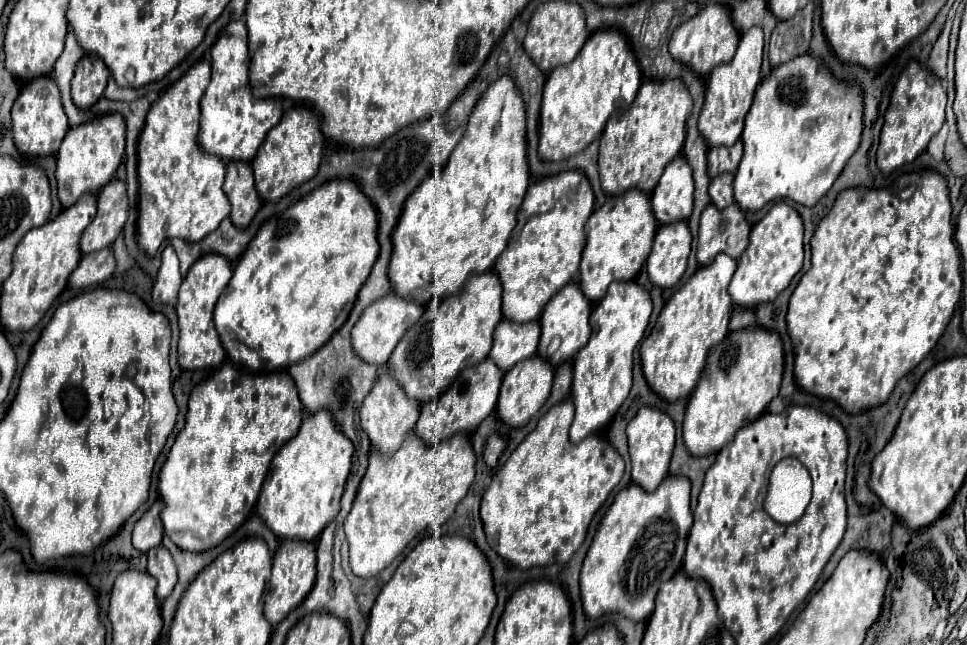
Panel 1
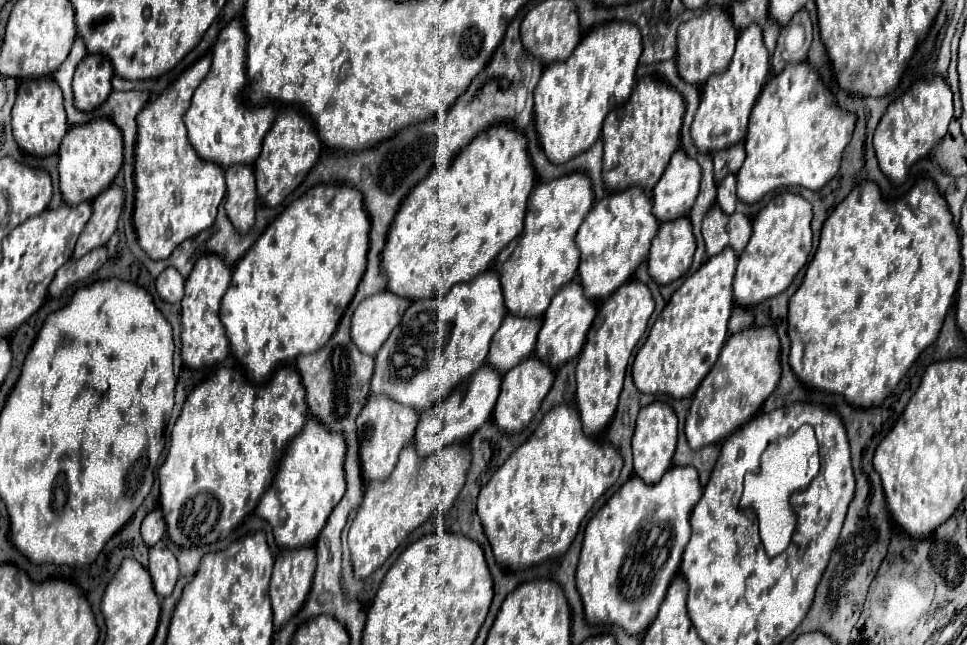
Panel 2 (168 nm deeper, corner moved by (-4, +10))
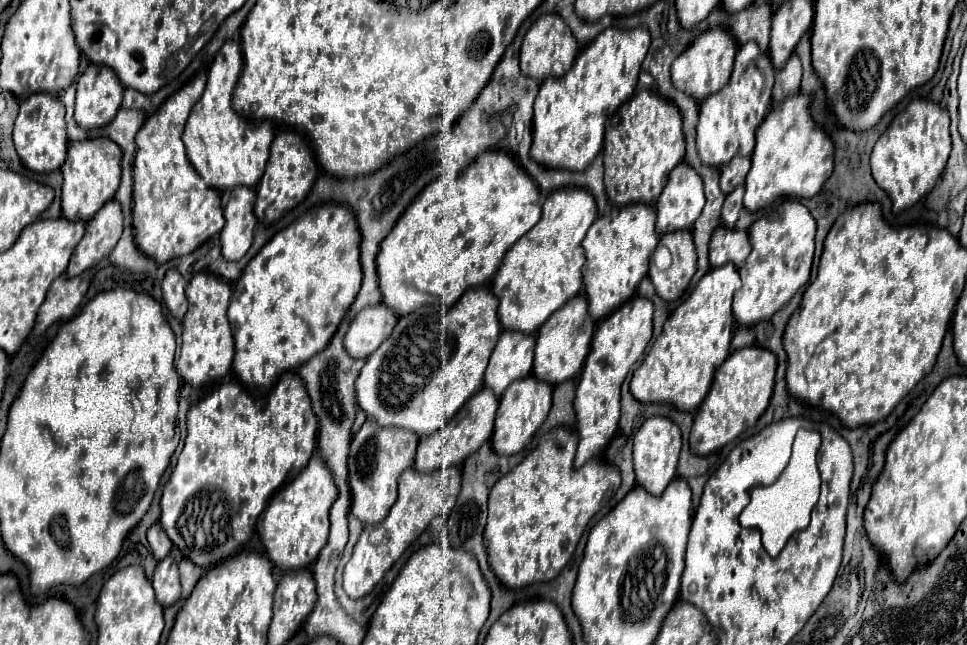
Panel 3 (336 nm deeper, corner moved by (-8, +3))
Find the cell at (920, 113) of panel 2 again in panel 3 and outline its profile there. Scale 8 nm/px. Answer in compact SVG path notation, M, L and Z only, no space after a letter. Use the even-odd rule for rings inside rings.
M912 100L876 142L870 164L876 184L888 192L892 210L900 212L916 204L932 190L950 156L950 114L948 108L932 100Z

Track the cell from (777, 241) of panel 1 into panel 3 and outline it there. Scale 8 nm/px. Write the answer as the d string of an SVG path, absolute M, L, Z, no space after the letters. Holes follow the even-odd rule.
M784 201L774 212L758 218L748 234L752 252L746 258L746 264L738 270L742 286L736 290L732 302L736 322L742 326L754 326L760 320L768 320L808 282L814 258L816 222L804 204Z

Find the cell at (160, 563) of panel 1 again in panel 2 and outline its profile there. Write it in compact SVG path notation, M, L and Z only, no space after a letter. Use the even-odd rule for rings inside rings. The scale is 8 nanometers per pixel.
M164 541L156 543L154 547L150 547L150 565L148 565L150 577L152 577L152 587L156 591L156 595L168 597L178 581L180 569L178 569L178 561L174 557L174 553L166 547Z

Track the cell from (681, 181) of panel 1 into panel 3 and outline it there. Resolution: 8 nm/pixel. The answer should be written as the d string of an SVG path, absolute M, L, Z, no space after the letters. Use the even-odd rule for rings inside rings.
M680 162L656 202L656 232L690 230L704 208L704 182L692 166Z

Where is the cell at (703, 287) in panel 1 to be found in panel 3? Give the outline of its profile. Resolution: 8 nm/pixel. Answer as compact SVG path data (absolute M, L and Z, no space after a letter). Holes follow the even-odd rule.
M728 262L712 268L694 286L692 294L664 322L662 334L652 344L640 368L634 372L630 392L640 402L666 402L680 410L698 410L708 394L714 370L728 358L734 330L732 296L740 288L738 268Z

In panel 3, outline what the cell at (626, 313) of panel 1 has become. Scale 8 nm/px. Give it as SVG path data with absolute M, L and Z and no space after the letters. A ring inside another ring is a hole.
M632 296L616 312L612 312L608 318L598 322L598 328L592 340L592 350L586 358L586 364L576 388L576 398L574 398L576 426L580 434L580 444L574 458L576 468L580 468L588 458L600 454L606 448L606 444L612 440L614 432L618 430L620 386L628 370L644 354L652 338L652 314L654 314L652 300L642 296Z

